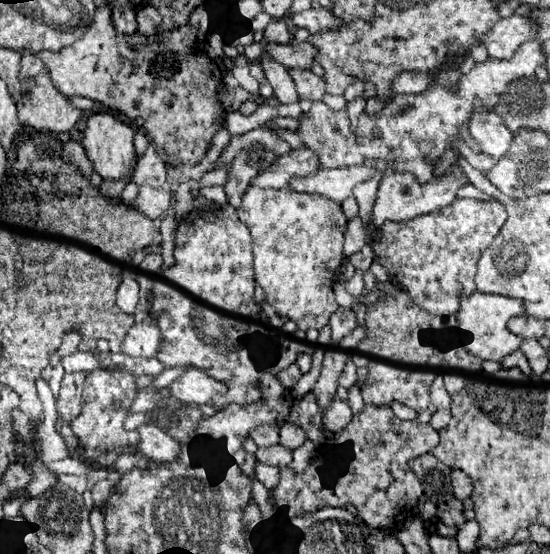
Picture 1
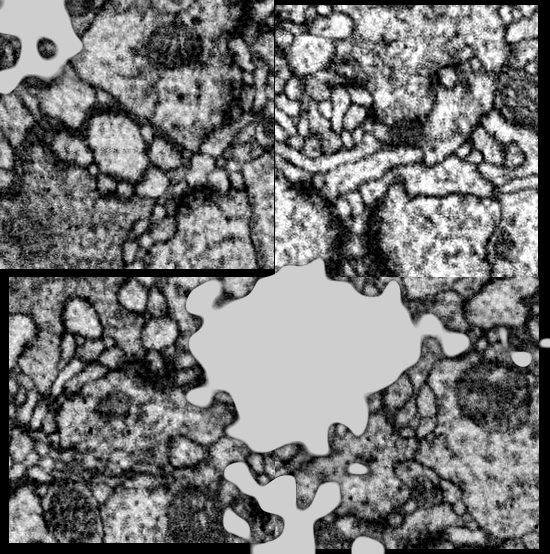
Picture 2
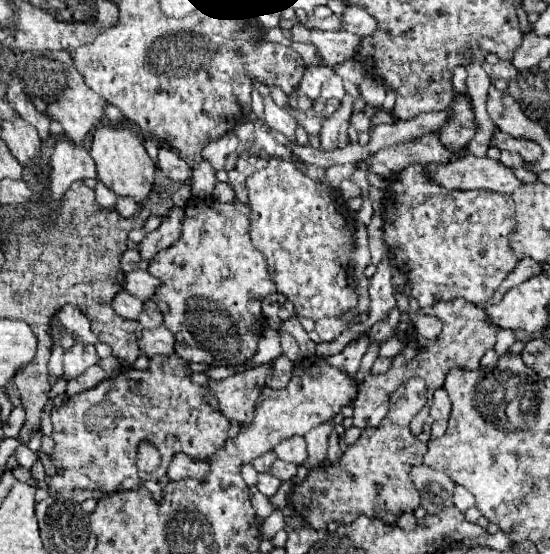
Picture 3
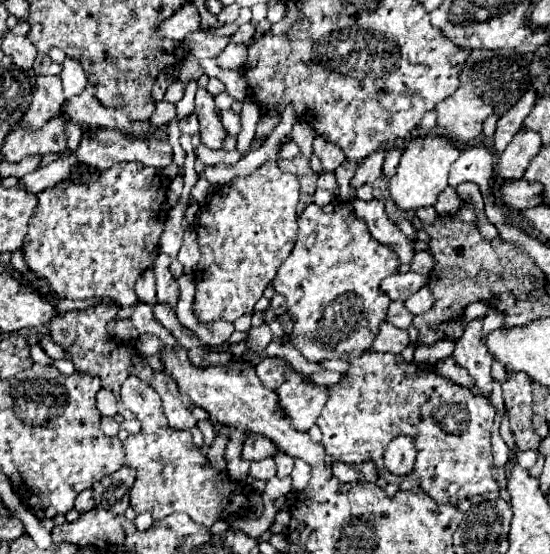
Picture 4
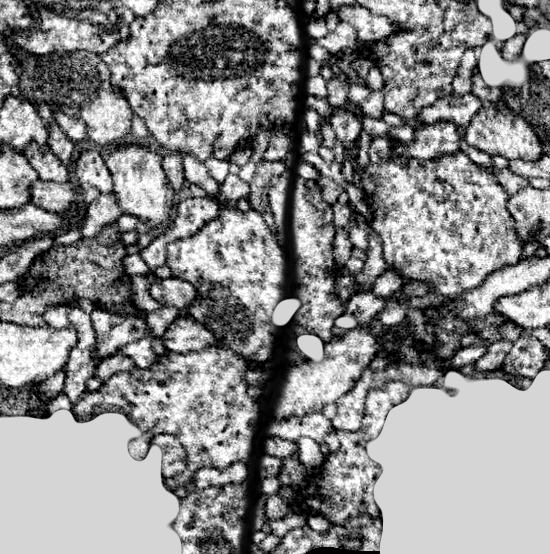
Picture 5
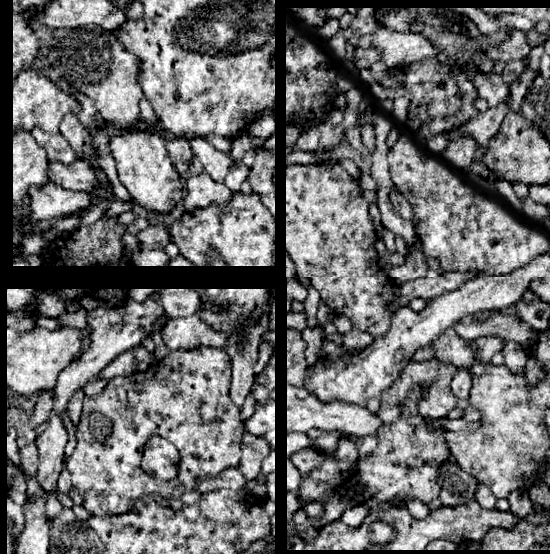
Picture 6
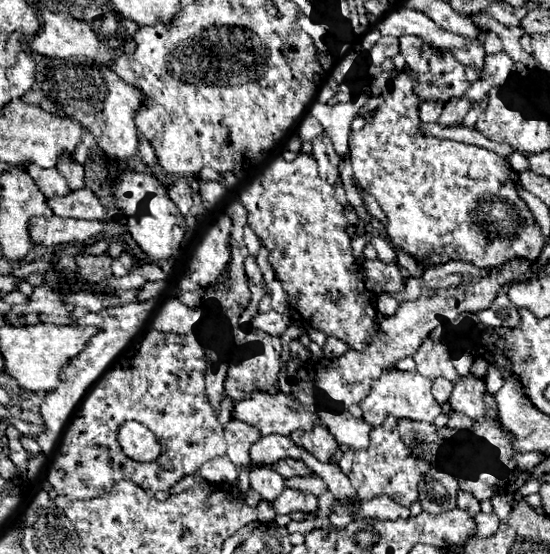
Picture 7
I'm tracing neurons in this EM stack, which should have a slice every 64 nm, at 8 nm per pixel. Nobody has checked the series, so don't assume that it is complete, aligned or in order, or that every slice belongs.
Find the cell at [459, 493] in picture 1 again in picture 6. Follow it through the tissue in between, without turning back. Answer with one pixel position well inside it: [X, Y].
[484, 497]

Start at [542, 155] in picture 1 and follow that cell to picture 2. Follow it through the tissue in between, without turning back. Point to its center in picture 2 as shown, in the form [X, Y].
[514, 158]

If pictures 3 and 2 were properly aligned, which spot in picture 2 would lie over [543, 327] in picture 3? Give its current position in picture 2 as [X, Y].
[532, 322]

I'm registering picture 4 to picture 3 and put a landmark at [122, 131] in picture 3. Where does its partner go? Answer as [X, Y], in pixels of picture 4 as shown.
[427, 131]

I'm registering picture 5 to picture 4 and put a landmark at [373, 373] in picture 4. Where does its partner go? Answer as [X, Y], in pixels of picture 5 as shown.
[197, 375]

